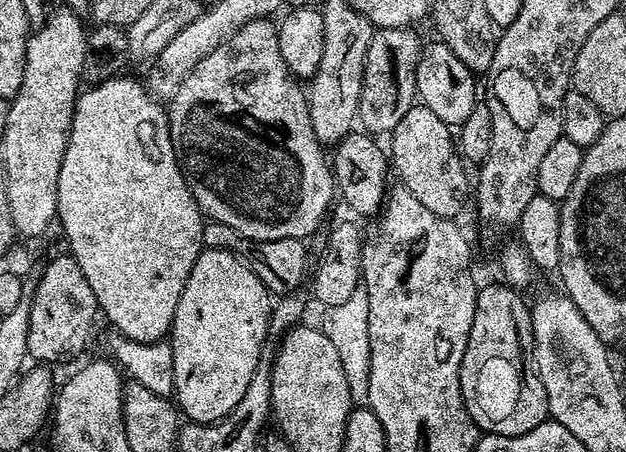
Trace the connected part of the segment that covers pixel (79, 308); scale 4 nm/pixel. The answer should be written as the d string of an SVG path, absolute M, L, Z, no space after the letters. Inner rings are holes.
M58 256L43 270L42 277L36 280L33 298L28 322L29 359L55 366L80 355L94 328L94 319L99 319L100 309L88 278L84 278L84 270L80 270L73 256Z

